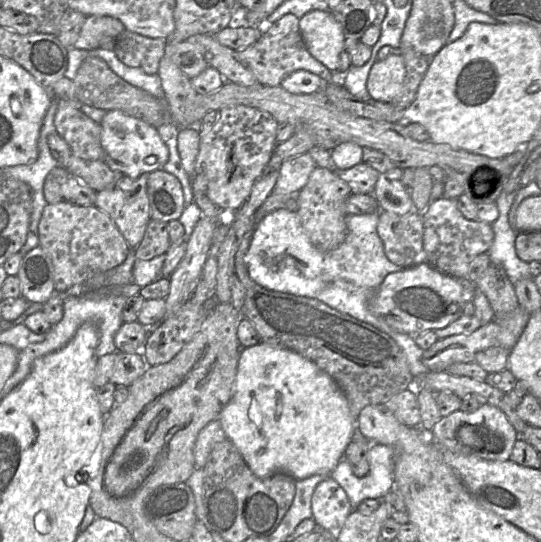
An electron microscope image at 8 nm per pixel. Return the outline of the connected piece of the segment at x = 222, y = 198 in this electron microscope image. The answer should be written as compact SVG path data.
M235 105L222 108L214 126L201 135L195 171L207 178L207 196L222 211L236 212L249 198L255 182L262 175L274 153L278 126L278 122L266 112L254 107Z

